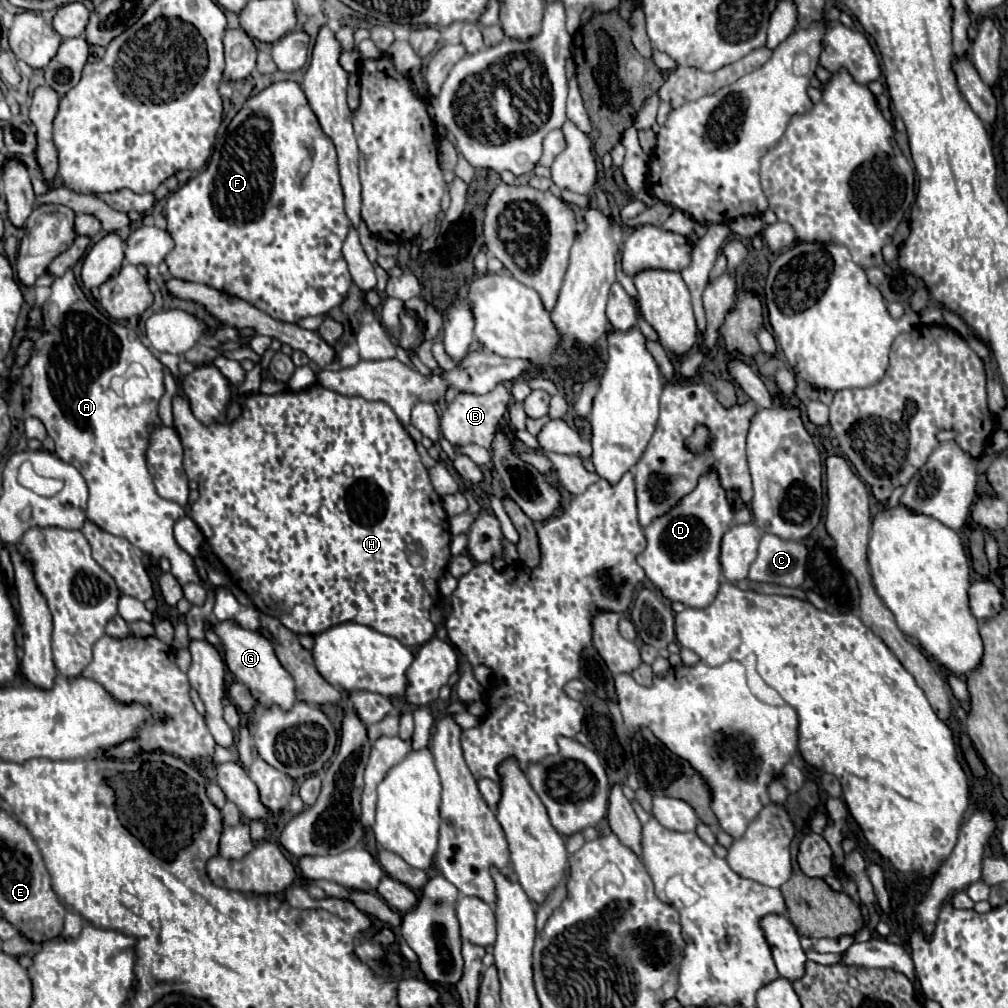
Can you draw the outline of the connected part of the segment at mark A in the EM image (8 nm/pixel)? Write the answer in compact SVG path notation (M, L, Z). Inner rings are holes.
M68 270L62 278L56 278L52 282L52 294L42 306L42 322L44 334L42 328L32 328L30 332L32 354L26 368L32 374L32 384L30 384L30 400L24 404L24 412L44 422L48 436L56 444L54 454L60 460L72 464L84 476L90 490L86 508L88 520L94 522L104 532L126 538L134 548L140 548L154 560L168 558L172 564L172 574L182 586L188 582L200 584L192 556L186 554L176 544L172 534L176 520L182 518L186 512L180 504L156 494L152 476L146 466L146 450L150 444L150 434L160 424L158 402L164 394L160 360L142 344L142 340L134 330L120 326L114 320L108 320L88 302L72 270ZM132 362L142 364L142 368L146 370L146 378L142 378L142 390L124 390L124 396L120 396L112 390L110 382L114 376L124 376L126 368Z

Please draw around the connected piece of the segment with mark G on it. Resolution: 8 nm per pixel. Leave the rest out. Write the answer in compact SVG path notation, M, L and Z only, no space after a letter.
M216 622L214 624L214 632L218 634L218 638L222 640L224 646L224 660L228 664L228 668L234 672L234 676L248 686L252 698L256 700L258 708L272 708L278 706L282 710L290 710L296 702L296 694L294 694L294 680L292 676L282 668L282 664L278 662L272 644L262 638L258 632L248 632L244 628L240 628L234 622Z

